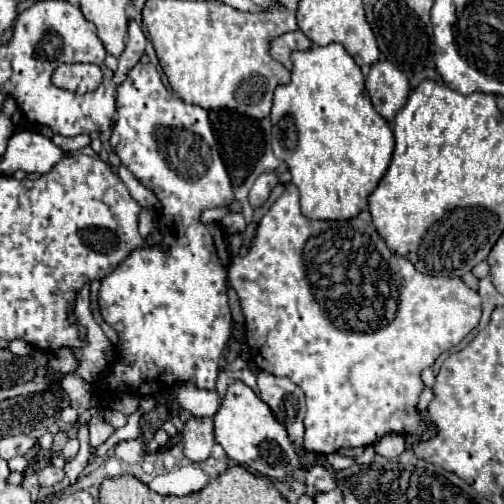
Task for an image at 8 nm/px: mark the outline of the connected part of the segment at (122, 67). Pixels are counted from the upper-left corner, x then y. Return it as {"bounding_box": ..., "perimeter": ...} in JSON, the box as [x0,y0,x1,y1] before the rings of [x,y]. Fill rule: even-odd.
{"bounding_box":[114,20,146,82],"perimeter":[[[130,20],[128,22],[128,36],[126,36],[126,48],[124,52],[120,54],[120,64],[118,64],[118,70],[114,72],[114,82],[122,82],[122,78],[126,78],[126,70],[130,70],[130,66],[134,66],[140,56],[144,54],[144,46],[146,46],[146,36],[142,32],[142,28]]]}

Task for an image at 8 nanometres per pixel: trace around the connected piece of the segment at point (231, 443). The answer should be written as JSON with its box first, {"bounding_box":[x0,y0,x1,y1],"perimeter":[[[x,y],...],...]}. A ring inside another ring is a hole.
{"bounding_box":[212,380,306,480],"perimeter":[[[234,380],[228,386],[212,420],[214,440],[222,444],[226,454],[240,466],[260,472],[262,476],[268,476],[272,480],[292,480],[294,472],[306,466],[306,462],[298,458],[298,454],[294,454],[294,446],[290,446],[286,428],[276,422],[272,410],[254,394],[254,390],[240,380]]]}

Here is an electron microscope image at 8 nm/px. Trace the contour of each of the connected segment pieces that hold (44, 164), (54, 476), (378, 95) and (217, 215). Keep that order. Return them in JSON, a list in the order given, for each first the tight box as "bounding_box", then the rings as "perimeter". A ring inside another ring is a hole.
[{"bounding_box":[2,130,66,174],"perimeter":[[[18,130],[8,140],[8,148],[2,160],[2,166],[6,166],[6,172],[24,170],[30,174],[46,174],[50,172],[66,152],[58,148],[50,138],[30,132],[30,130]]]},{"bounding_box":[38,466,64,488],"perimeter":[[[46,466],[38,472],[38,482],[42,488],[54,488],[56,484],[60,484],[64,480],[64,470],[62,468],[54,468],[54,466]]]},{"bounding_box":[366,60,410,122],"perimeter":[[[378,60],[370,66],[366,76],[366,90],[376,110],[390,122],[396,112],[406,104],[410,94],[408,78],[390,60]]]},{"bounding_box":[201,207,229,224],"perimeter":[[[227,207],[206,209],[201,215],[201,222],[203,224],[208,224],[211,222],[219,222],[229,211]]]}]

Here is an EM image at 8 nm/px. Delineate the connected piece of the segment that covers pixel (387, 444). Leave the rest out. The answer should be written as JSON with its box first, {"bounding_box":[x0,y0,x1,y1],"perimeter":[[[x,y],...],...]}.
{"bounding_box":[374,434,404,458],"perimeter":[[[386,434],[374,444],[374,450],[384,458],[396,458],[404,452],[404,438],[398,434]]]}

